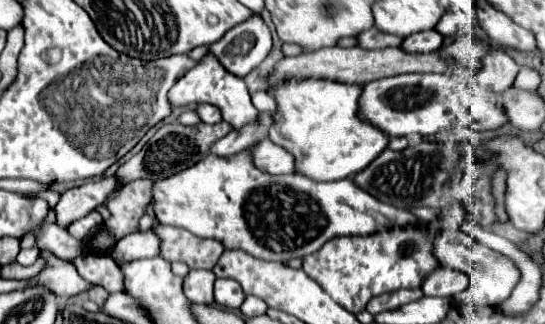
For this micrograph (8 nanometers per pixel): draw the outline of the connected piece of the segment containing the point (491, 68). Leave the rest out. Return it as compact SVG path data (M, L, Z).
M494 49L494 51L490 51L490 55L486 55L486 63L482 63L478 81L488 91L502 93L512 87L518 71L520 71L518 63L508 53L504 53L502 49Z

